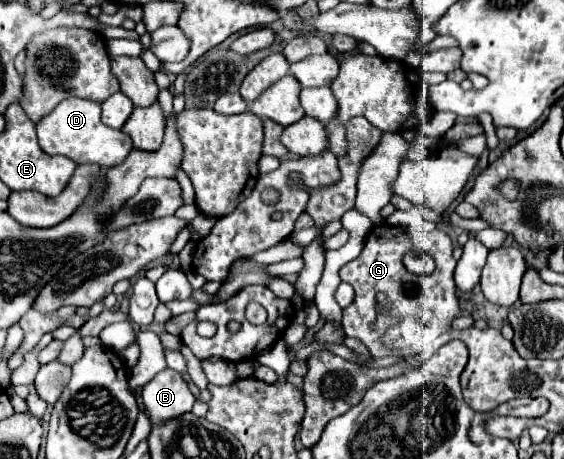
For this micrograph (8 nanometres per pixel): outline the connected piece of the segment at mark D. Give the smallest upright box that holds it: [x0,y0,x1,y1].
[37,96,133,168]

